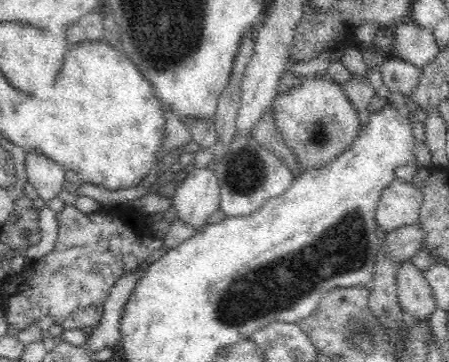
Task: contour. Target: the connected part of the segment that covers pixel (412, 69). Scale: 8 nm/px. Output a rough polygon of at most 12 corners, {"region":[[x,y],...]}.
{"region":[[400,57],[379,66],[391,92],[413,97],[422,70]]}

